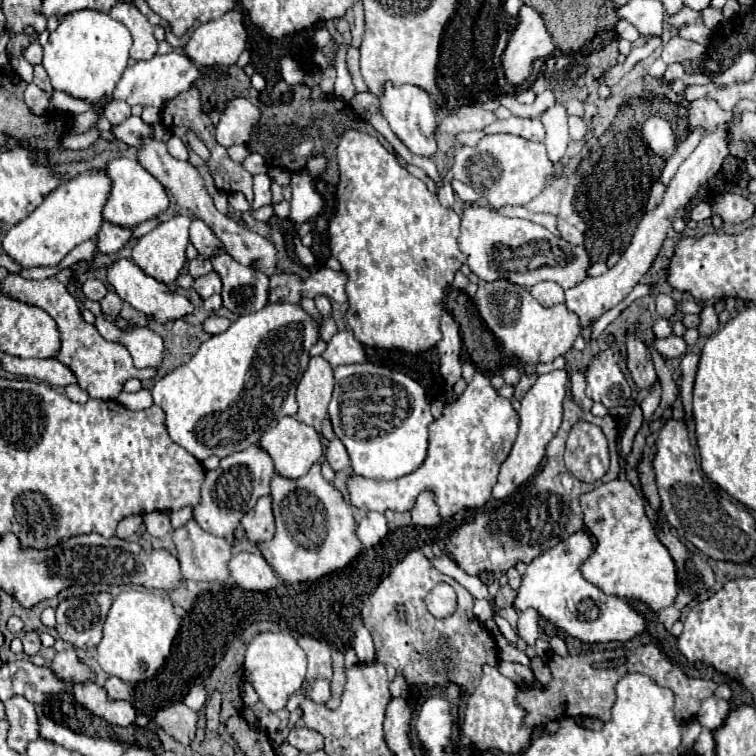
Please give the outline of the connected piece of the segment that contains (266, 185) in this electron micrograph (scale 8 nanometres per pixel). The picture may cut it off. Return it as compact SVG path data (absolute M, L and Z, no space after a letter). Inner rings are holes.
M266 174L254 176L254 202L252 210L258 210L266 204L272 204L272 192L270 192L270 178Z

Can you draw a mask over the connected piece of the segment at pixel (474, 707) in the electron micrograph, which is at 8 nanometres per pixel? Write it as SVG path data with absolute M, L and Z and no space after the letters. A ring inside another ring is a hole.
M484 666L484 674L478 688L474 690L474 694L468 696L458 752L464 746L464 742L470 742L470 746L478 752L496 748L504 754L522 754L532 738L532 728L522 724L524 710L514 704L516 694L518 694L518 686L512 680L502 676L496 668Z

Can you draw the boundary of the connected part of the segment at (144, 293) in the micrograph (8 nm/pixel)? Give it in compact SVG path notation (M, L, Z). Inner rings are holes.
M124 258L116 260L116 262L110 266L110 270L108 270L108 282L114 286L114 290L118 292L118 296L120 296L124 302L132 304L138 312L152 316L152 318L154 318L156 322L160 322L160 324L168 324L168 322L180 320L180 318L184 318L184 316L192 314L192 310L194 310L192 302L190 302L186 296L182 296L182 294L170 290L166 284L162 284L162 282L158 282L158 280L146 276L136 264L132 264L130 260L124 260Z

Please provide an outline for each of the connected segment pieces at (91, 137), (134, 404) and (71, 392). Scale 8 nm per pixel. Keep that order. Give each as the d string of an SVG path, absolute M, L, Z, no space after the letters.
M96 128L88 130L86 134L64 134L58 148L60 150L82 150L82 148L88 148L90 144L94 144L98 140L98 136L100 136L100 132Z
M140 390L136 394L128 394L128 392L122 392L118 398L116 398L122 406L130 408L130 410L144 410L152 406L152 396L149 390Z
M70 384L66 388L66 396L72 400L72 402L78 402L78 404L84 404L88 400L88 394L78 386L78 384Z

